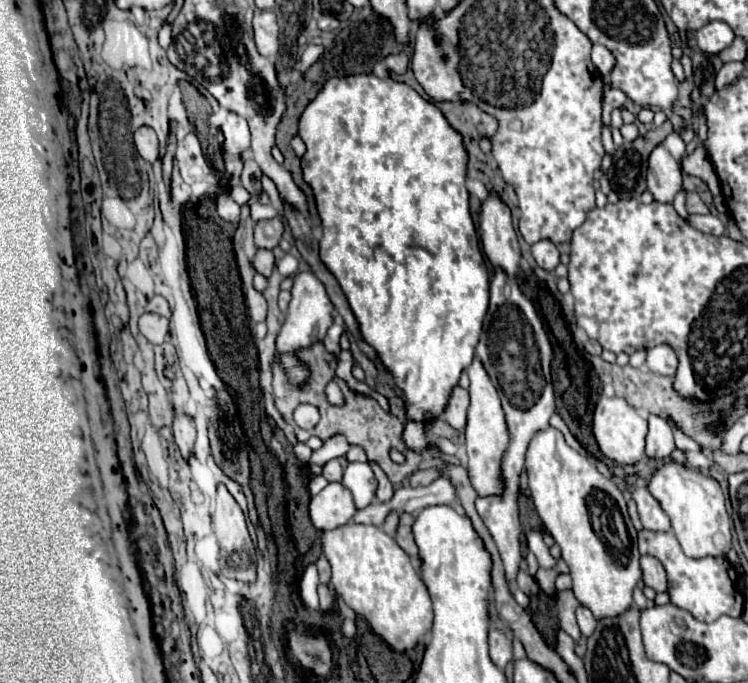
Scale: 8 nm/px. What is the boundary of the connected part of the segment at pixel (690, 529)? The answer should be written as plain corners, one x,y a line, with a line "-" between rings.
677,463
659,465
651,483
651,495
661,503
663,511
669,515
673,533
679,539
687,557
701,559
707,555
725,557
731,549
731,517
725,509
725,499
719,483
713,477
701,475
699,471
681,467

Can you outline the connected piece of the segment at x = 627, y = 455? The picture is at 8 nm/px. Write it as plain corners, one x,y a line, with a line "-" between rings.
601,397
595,415
593,415
593,433
599,443
599,449
605,457
619,465
637,465
645,455
645,435
647,435
647,419
641,417
625,399
619,397

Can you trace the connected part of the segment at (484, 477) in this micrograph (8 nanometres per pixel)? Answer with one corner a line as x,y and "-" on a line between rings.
473,359
473,363
467,367
469,373
469,393
471,393
471,403
467,409
467,427
465,427
465,439
467,439
467,469
469,469
469,479
473,489
477,491
479,497
499,497
503,495
503,453
509,445
509,431
507,431
507,421
505,413
501,407
499,393
495,391
487,371
479,363
479,359

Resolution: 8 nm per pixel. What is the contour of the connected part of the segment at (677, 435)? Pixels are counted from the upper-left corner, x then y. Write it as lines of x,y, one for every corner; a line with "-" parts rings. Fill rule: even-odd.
668,418
667,422
674,430
674,440
676,448
681,450
699,451
699,446
695,443
695,441
687,437
682,432
682,430
677,428
675,422
671,418

